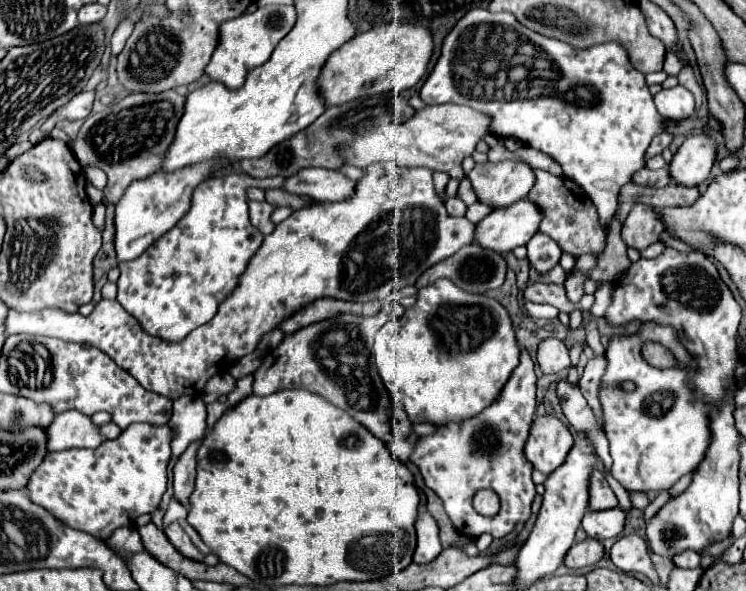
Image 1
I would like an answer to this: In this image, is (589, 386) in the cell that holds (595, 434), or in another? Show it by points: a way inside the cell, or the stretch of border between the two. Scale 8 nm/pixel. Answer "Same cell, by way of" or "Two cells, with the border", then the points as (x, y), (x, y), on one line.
Two cells, with the border (579, 385), (582, 395), (586, 398), (586, 401), (588, 401), (590, 407), (592, 407), (592, 409), (594, 410), (598, 423), (601, 426), (603, 426)

